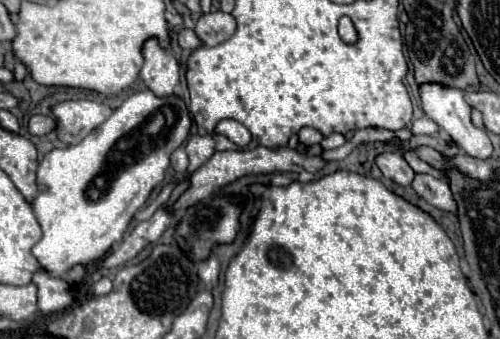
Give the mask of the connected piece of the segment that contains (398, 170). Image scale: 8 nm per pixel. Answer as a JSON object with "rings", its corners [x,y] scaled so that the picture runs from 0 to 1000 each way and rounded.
{"rings":[[[772,445],[772,451],[756,457],[752,481],[756,481],[756,493],[760,493],[760,504],[764,504],[764,516],[768,516],[772,528],[784,528],[788,540],[796,540],[796,546],[804,546],[804,552],[820,546],[824,528],[828,528],[828,516],[832,516],[832,510],[824,504],[824,493],[808,475],[808,463],[804,463],[800,451]]]}

